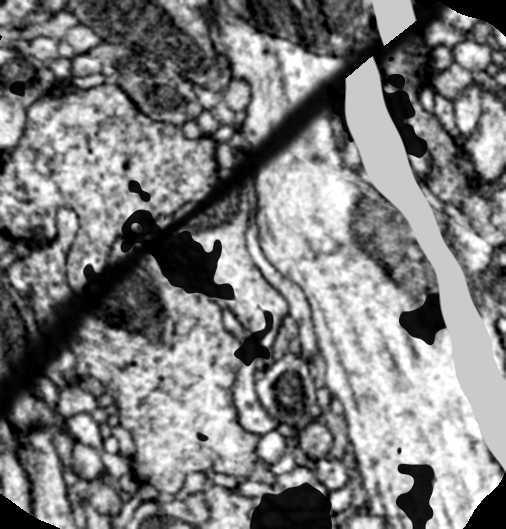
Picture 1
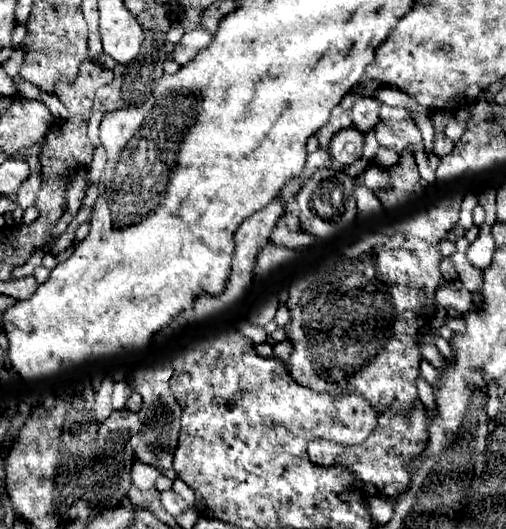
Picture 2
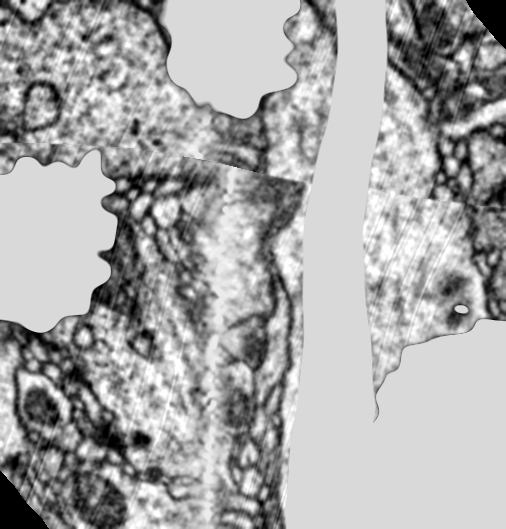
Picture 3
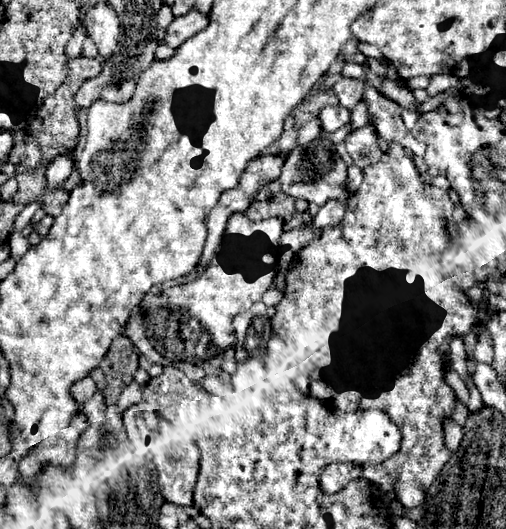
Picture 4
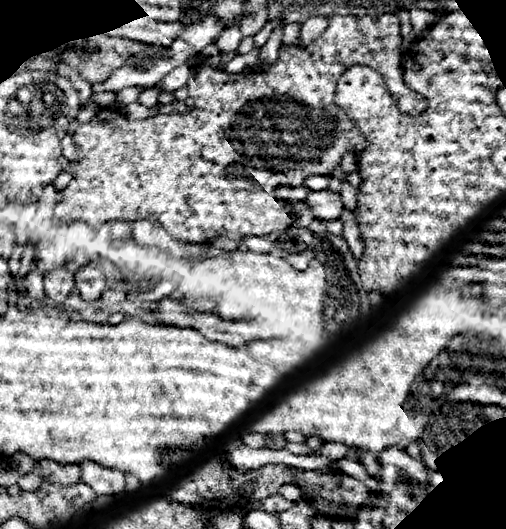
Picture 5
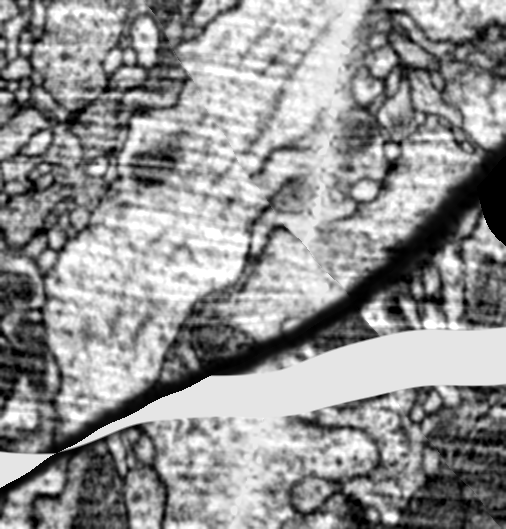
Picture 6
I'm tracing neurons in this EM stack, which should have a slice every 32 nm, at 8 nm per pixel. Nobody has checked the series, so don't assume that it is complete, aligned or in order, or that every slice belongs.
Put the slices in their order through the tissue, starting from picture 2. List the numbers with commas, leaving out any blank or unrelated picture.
2, 1, 5, 4, 6, 3

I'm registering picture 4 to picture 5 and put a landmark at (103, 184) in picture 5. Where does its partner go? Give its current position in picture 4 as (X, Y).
(393, 196)

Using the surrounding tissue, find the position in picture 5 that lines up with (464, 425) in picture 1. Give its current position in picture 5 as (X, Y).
(59, 441)

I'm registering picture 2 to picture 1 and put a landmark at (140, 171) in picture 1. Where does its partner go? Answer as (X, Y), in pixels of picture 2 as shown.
(225, 388)

